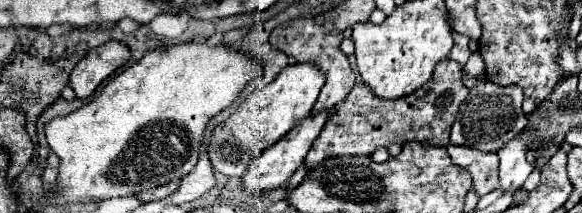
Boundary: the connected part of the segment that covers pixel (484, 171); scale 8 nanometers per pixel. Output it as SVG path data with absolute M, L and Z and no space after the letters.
M446 145L448 155L452 157L454 163L458 163L460 167L464 167L466 171L470 171L472 179L474 179L474 189L478 195L486 195L494 189L498 189L498 155L490 155L490 153L482 153L482 151L474 151L468 147L454 147L454 145Z

